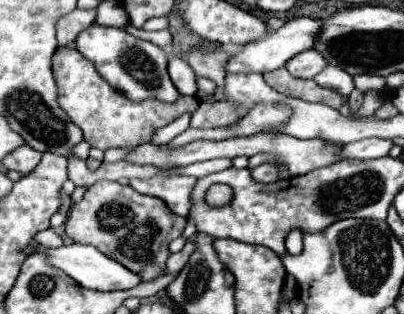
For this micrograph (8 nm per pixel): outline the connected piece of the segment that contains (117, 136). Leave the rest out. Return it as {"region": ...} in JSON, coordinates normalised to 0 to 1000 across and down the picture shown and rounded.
{"region":[[[141,153],[131,185],[131,236],[146,274],[146,338],[176,376],[176,389],[200,408],[205,439],[245,478],[329,471],[374,452],[384,414],[413,401],[448,363],[478,363],[493,344],[493,318],[483,306],[453,306],[443,312],[443,325],[428,331],[379,312],[354,325],[324,325],[309,299],[295,299],[295,287],[270,274],[270,261],[245,242],[235,210],[215,185],[196,178],[196,166],[176,153]]]}

